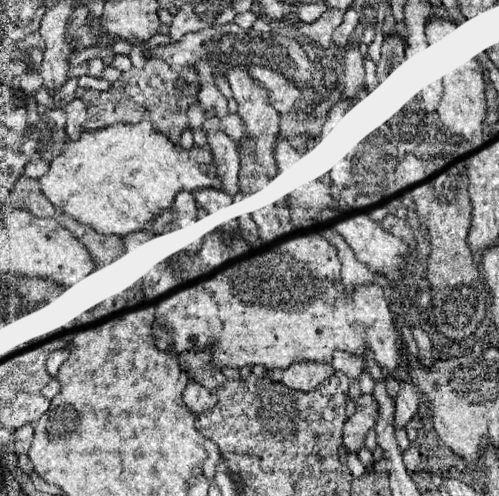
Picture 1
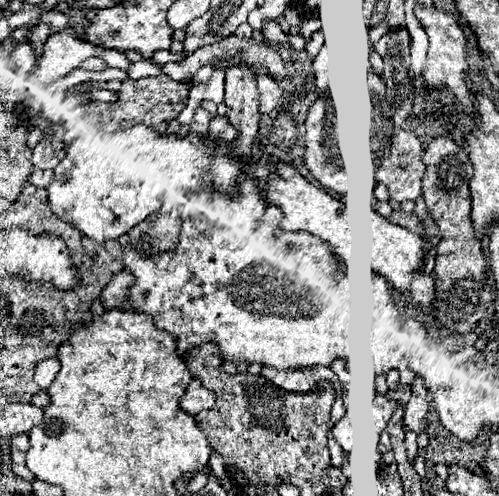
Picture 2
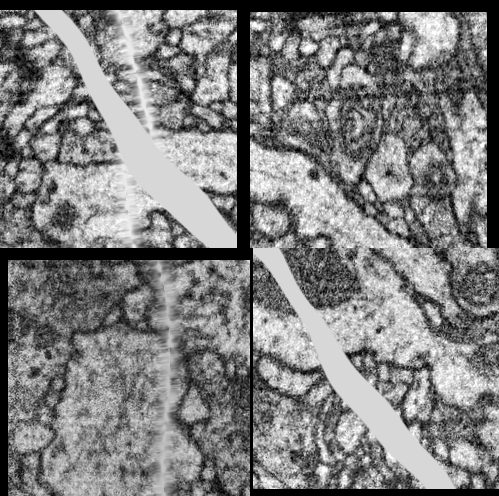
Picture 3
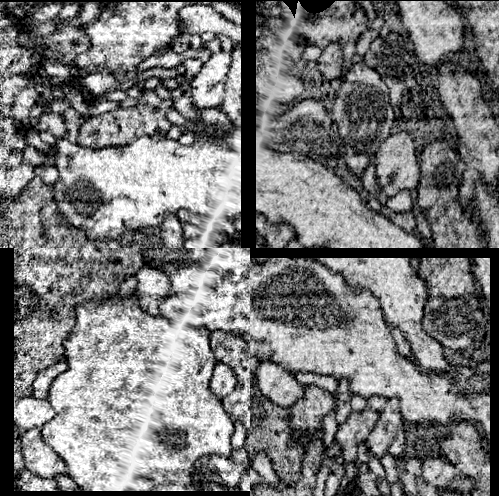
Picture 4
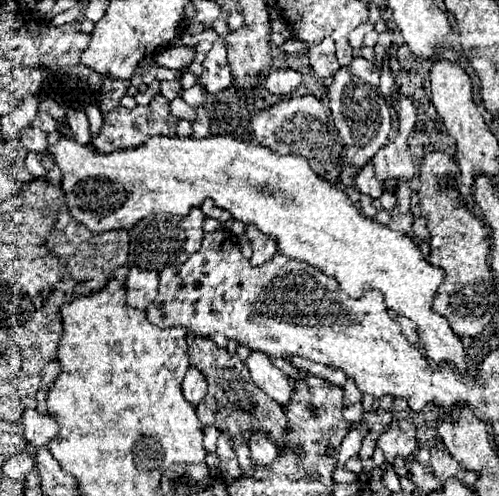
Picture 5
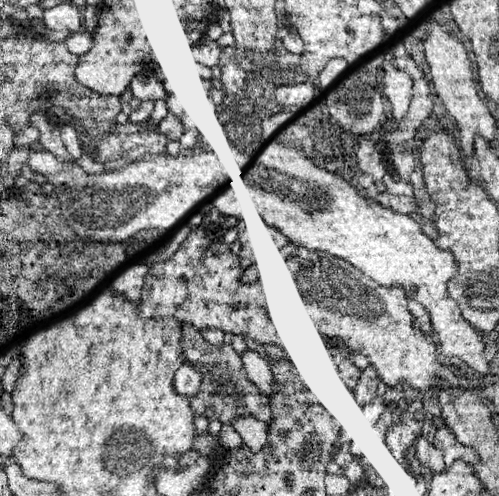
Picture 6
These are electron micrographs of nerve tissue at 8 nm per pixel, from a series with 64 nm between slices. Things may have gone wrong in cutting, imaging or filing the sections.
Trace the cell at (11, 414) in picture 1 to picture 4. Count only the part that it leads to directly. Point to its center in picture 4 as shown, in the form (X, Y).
(30, 413)

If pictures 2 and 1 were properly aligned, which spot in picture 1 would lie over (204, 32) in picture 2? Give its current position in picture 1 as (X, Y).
(195, 18)

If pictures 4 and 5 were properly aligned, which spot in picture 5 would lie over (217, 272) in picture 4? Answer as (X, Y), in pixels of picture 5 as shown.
(201, 277)

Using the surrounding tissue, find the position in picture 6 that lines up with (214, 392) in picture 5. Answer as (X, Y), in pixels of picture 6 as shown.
(208, 389)

